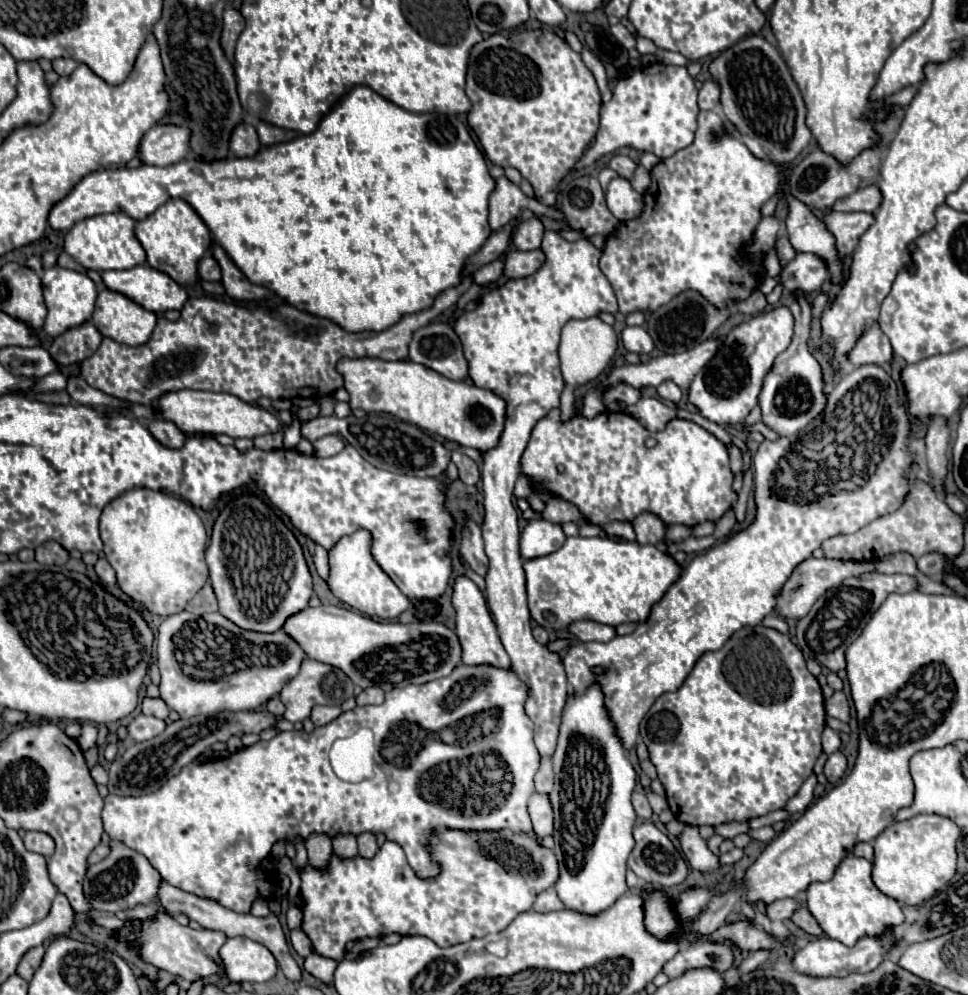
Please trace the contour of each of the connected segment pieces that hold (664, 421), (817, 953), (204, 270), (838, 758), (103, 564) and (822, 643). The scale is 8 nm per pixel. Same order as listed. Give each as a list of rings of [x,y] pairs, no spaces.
[[[642,397],[636,405],[628,407],[626,413],[632,415],[638,423],[642,423],[648,431],[656,433],[656,431],[662,431],[676,417],[676,407],[666,405],[660,399]]]
[[[818,937],[802,945],[802,949],[794,955],[794,969],[806,975],[814,975],[814,977],[830,977],[830,975],[846,977],[850,973],[868,973],[876,969],[876,965],[880,965],[884,957],[888,957],[888,945],[872,937],[864,937],[864,941],[858,941],[854,947],[846,947],[844,943],[830,937]]]
[[[206,253],[200,259],[198,275],[200,275],[200,279],[206,279],[206,281],[220,281],[220,267],[216,265],[216,261],[214,261],[214,257],[210,253]]]
[[[836,751],[828,757],[824,765],[824,775],[830,783],[838,783],[844,777],[844,773],[846,773],[846,757],[840,751]]]
[[[100,557],[98,563],[94,565],[94,569],[96,569],[98,577],[102,579],[102,583],[106,583],[106,585],[114,585],[116,583],[116,571],[112,569],[112,565],[108,563],[106,557]]]
[[[864,573],[858,577],[848,577],[844,579],[840,585],[828,589],[810,609],[810,613],[806,617],[802,617],[796,625],[796,643],[802,649],[804,657],[816,659],[820,665],[828,667],[828,669],[844,669],[846,661],[844,661],[844,649],[860,635],[860,629],[864,629],[864,625],[870,621],[872,613],[882,605],[882,601],[890,595],[890,593],[910,593],[910,591],[918,591],[918,581],[914,577],[908,575],[882,575],[882,573]]]

